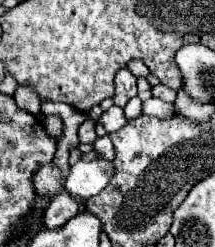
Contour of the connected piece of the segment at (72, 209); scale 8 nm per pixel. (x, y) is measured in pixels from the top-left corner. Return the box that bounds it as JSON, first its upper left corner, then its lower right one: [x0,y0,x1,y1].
[43,194,79,228]

